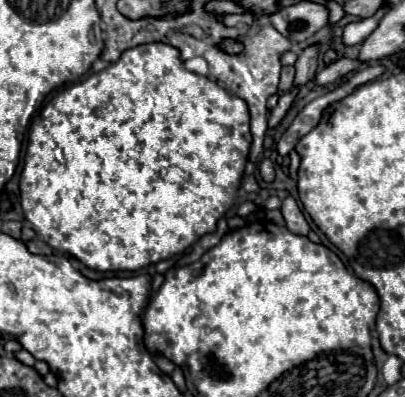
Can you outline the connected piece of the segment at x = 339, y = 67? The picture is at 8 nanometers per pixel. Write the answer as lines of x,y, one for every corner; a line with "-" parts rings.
339,59
331,65
327,65
323,71
319,71
315,75
315,83
317,85
329,85
329,83
335,83
339,77
347,75
349,71
355,71
361,63
355,61
355,59

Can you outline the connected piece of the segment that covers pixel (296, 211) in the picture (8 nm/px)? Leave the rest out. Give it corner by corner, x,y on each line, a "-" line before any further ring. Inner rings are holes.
287,197
287,199
283,201
281,213
283,213
283,217
285,217
285,221
287,221
287,229
289,229
291,233
295,233
295,235
307,235
307,233
309,233
309,223
307,223
307,219
303,217
303,213
301,213
301,209
297,207
297,203
295,203
293,197

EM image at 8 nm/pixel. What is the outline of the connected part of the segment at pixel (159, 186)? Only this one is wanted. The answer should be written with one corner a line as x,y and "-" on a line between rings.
149,43
127,49
117,63
57,93
33,119
29,129
25,167
21,173
21,207
25,219
31,223
37,237
43,239
49,247
73,255
83,265
97,271
137,271
151,263
169,259
181,253
183,249
187,249
189,245
193,245
199,237
213,233
217,229
217,221
233,205
245,163
250,160
247,153
250,153
253,139
251,139
249,114
247,103
241,97
227,93
215,81
203,75
195,75
187,71
175,47
165,43

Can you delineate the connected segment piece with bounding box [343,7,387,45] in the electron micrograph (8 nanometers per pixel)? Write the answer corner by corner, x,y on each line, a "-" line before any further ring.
383,7
383,9
379,9
373,17
369,17
369,19
361,19
359,23
349,23
345,29
343,29
343,43
345,45
357,45
357,43
361,43
375,27
377,27
377,23
379,23
379,19
383,17
383,13
387,11
387,7

